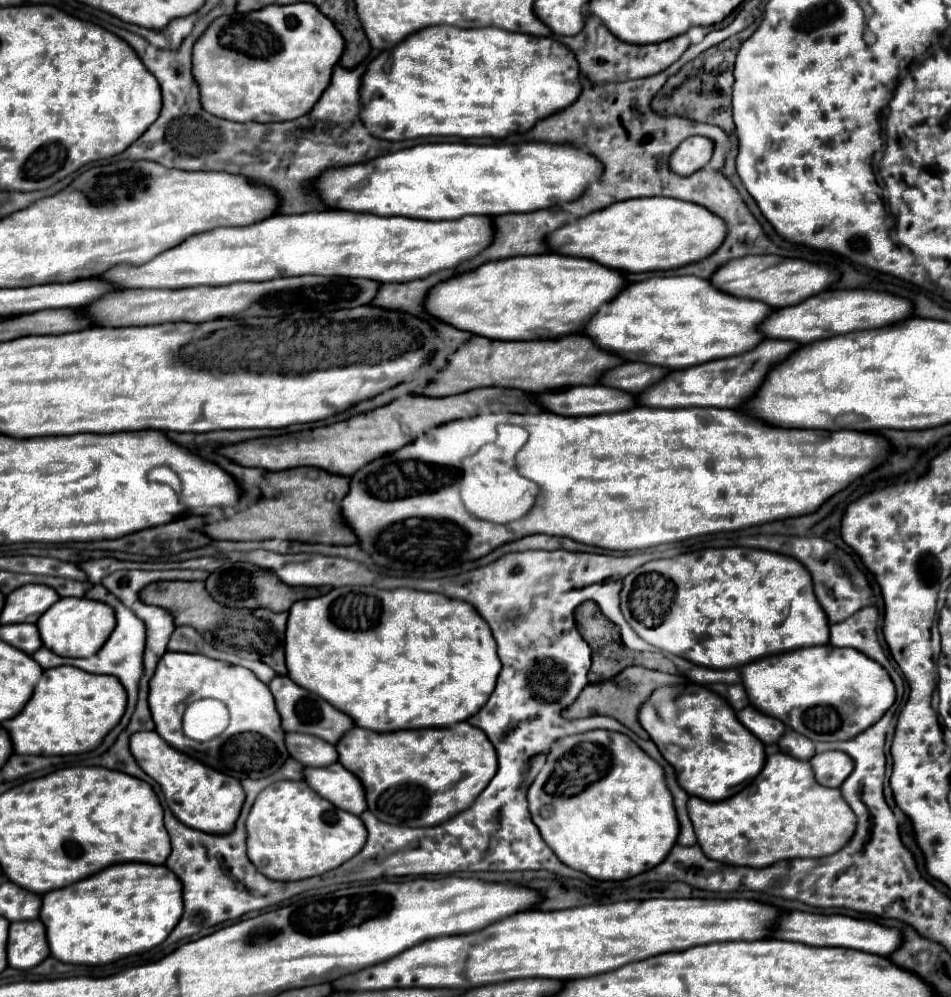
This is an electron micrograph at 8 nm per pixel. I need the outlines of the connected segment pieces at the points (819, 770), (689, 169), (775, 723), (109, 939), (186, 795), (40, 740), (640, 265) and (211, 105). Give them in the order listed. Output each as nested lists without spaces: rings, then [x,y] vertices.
[[[835,750],[815,754],[809,762],[813,766],[817,782],[829,788],[839,788],[853,770],[853,760],[845,752],[835,752]]]
[[[691,136],[671,154],[669,166],[675,174],[693,174],[709,164],[713,156],[713,140],[705,136]]]
[[[745,706],[743,710],[737,712],[737,718],[741,720],[741,724],[751,730],[763,744],[771,744],[777,742],[777,738],[781,738],[781,734],[787,730],[785,724],[777,718],[771,718],[763,712],[759,712],[753,706]]]
[[[121,862],[99,870],[95,876],[83,878],[73,886],[51,890],[43,896],[41,920],[47,928],[53,958],[67,964],[101,966],[131,954],[143,954],[161,944],[177,926],[184,911],[181,880],[167,868],[143,862]]]
[[[135,732],[131,736],[131,754],[145,774],[149,774],[161,786],[169,810],[173,810],[173,814],[181,818],[185,826],[193,826],[195,830],[209,834],[227,834],[235,828],[245,802],[245,792],[237,778],[221,774],[219,770],[213,770],[203,762],[175,750],[157,732]]]
[[[59,666],[59,668],[49,668],[49,670],[43,672],[41,680],[39,680],[37,686],[35,686],[33,698],[27,702],[25,710],[23,710],[17,718],[11,718],[9,722],[3,722],[3,726],[5,726],[5,730],[9,730],[9,736],[13,738],[13,748],[15,748],[15,752],[47,752],[47,754],[39,754],[39,756],[69,756],[69,754],[83,754],[83,752],[95,750],[95,748],[103,742],[103,738],[119,724],[121,716],[125,714],[125,706],[127,706],[127,694],[125,694],[125,688],[121,686],[121,682],[117,682],[117,678],[105,676],[105,674],[101,674],[101,676],[99,676],[99,674],[85,674],[85,670],[77,670],[77,668],[73,668],[73,666]]]
[[[641,198],[617,202],[585,218],[567,222],[549,234],[551,252],[593,258],[623,272],[673,270],[713,254],[727,236],[727,224],[705,206],[675,198]]]
[[[295,2],[295,4],[287,4],[287,6],[269,4],[269,6],[261,8],[261,10],[215,18],[209,24],[209,28],[197,38],[197,42],[193,46],[193,78],[195,78],[197,86],[199,86],[199,100],[201,100],[203,110],[207,110],[209,114],[213,114],[217,118],[225,118],[225,120],[231,120],[231,122],[283,122],[283,120],[295,120],[295,118],[307,114],[313,108],[313,104],[319,100],[325,86],[329,84],[331,70],[337,64],[341,52],[343,52],[341,34],[335,30],[335,26],[333,26],[333,22],[329,18],[325,18],[323,14],[319,18],[317,6],[313,6],[309,2]]]

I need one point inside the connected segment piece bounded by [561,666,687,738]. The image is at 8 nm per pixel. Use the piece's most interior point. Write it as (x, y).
(620, 697)

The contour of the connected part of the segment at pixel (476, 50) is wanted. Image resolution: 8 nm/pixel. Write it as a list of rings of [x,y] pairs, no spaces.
[[[431,26],[409,34],[395,48],[379,52],[367,64],[359,88],[359,118],[371,136],[387,142],[429,136],[505,138],[513,132],[525,132],[537,118],[561,110],[561,106],[577,98],[577,90],[579,66],[575,54],[553,38],[515,34],[501,28],[463,30],[455,26]]]

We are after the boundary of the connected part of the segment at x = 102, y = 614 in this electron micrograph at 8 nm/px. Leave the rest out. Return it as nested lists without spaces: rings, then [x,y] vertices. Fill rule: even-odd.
[[[61,598],[45,612],[45,616],[39,618],[37,626],[45,648],[61,656],[87,658],[91,654],[97,654],[97,650],[101,650],[101,646],[115,630],[117,620],[113,608],[105,606],[105,602],[97,602],[89,598]]]

